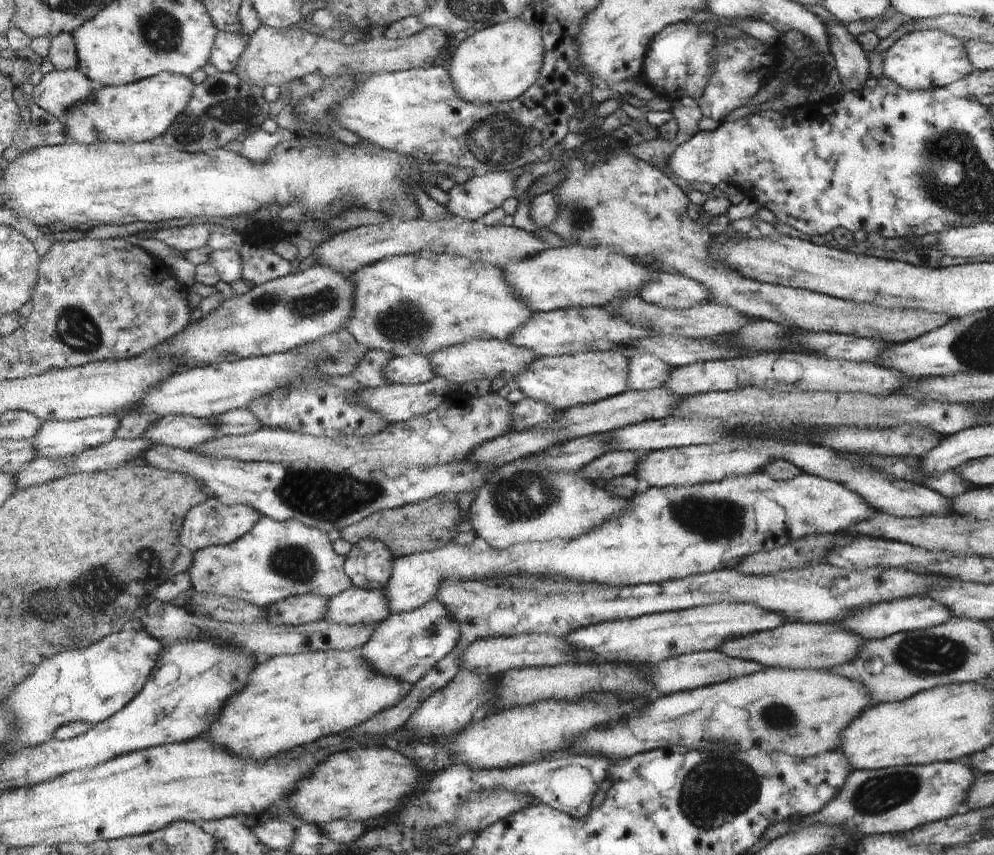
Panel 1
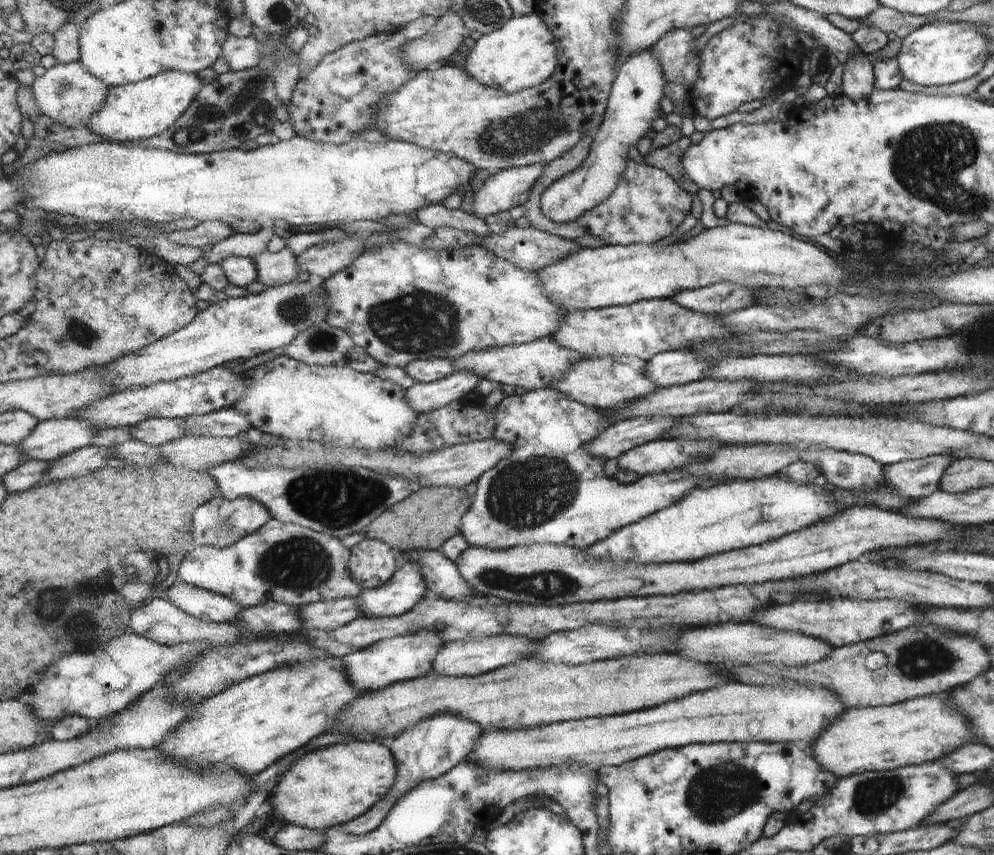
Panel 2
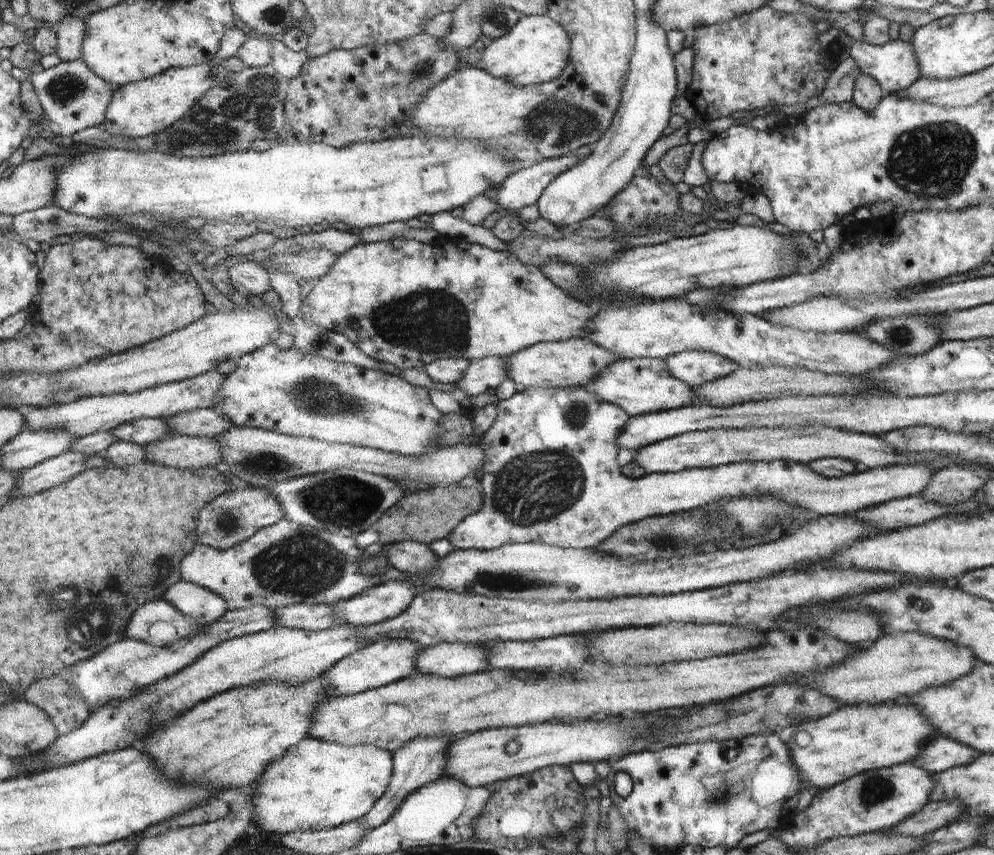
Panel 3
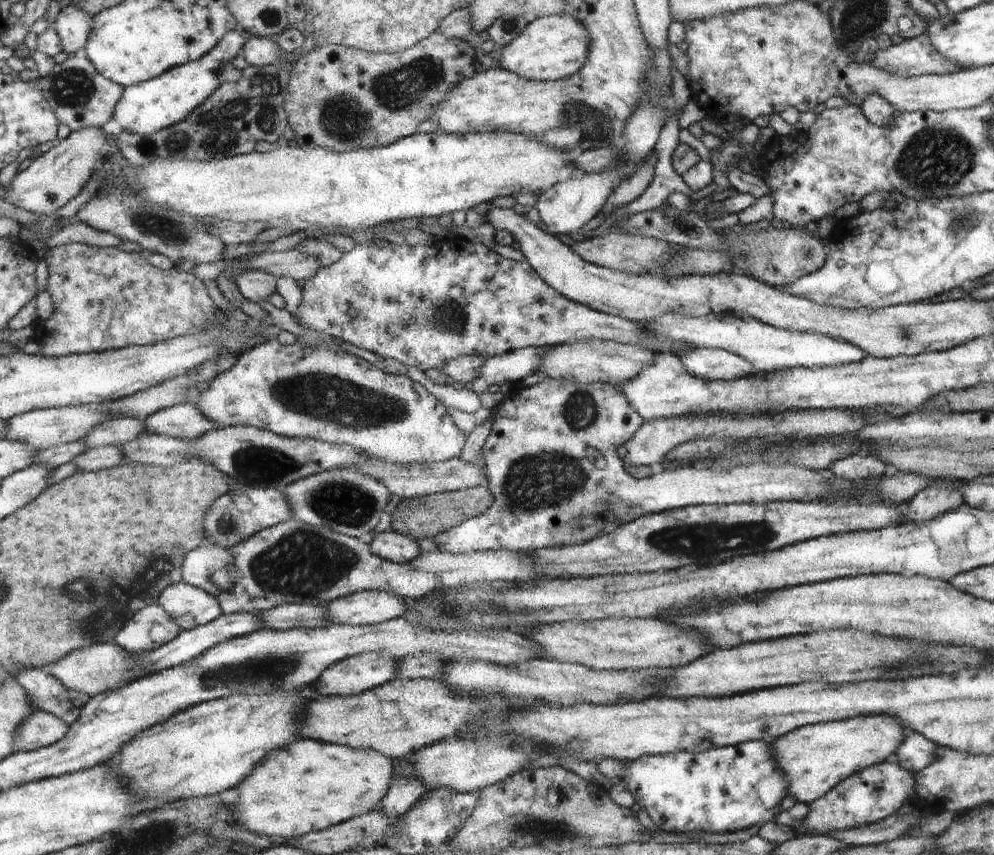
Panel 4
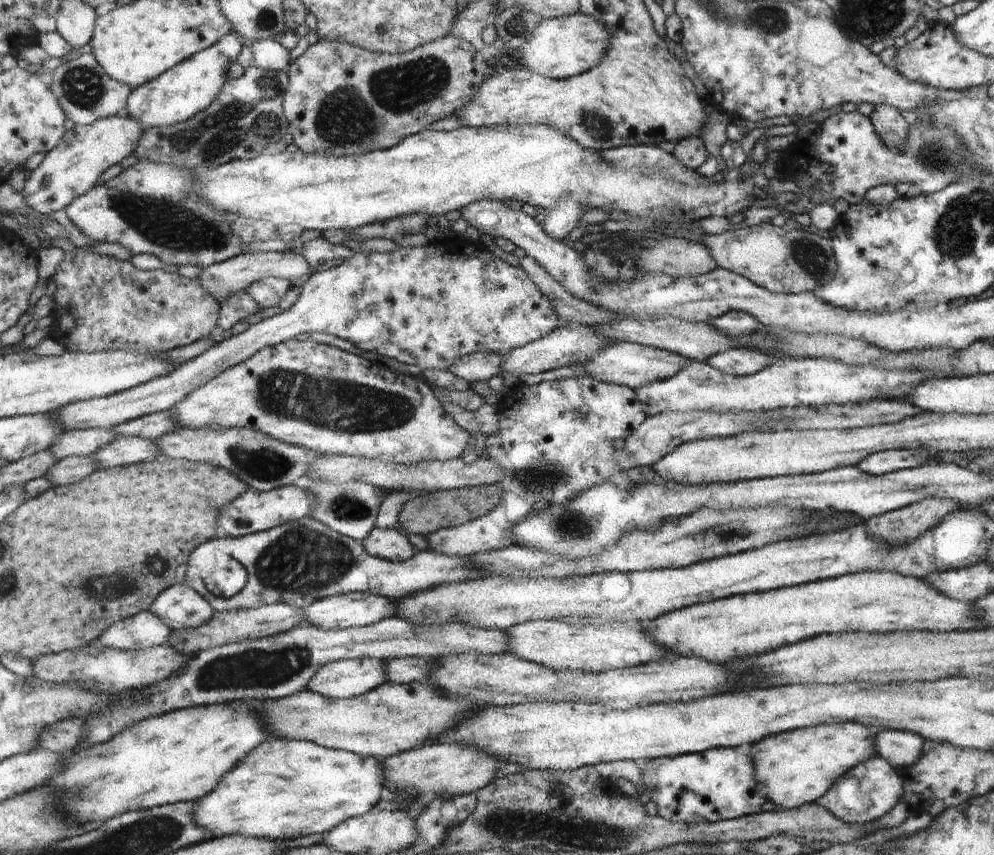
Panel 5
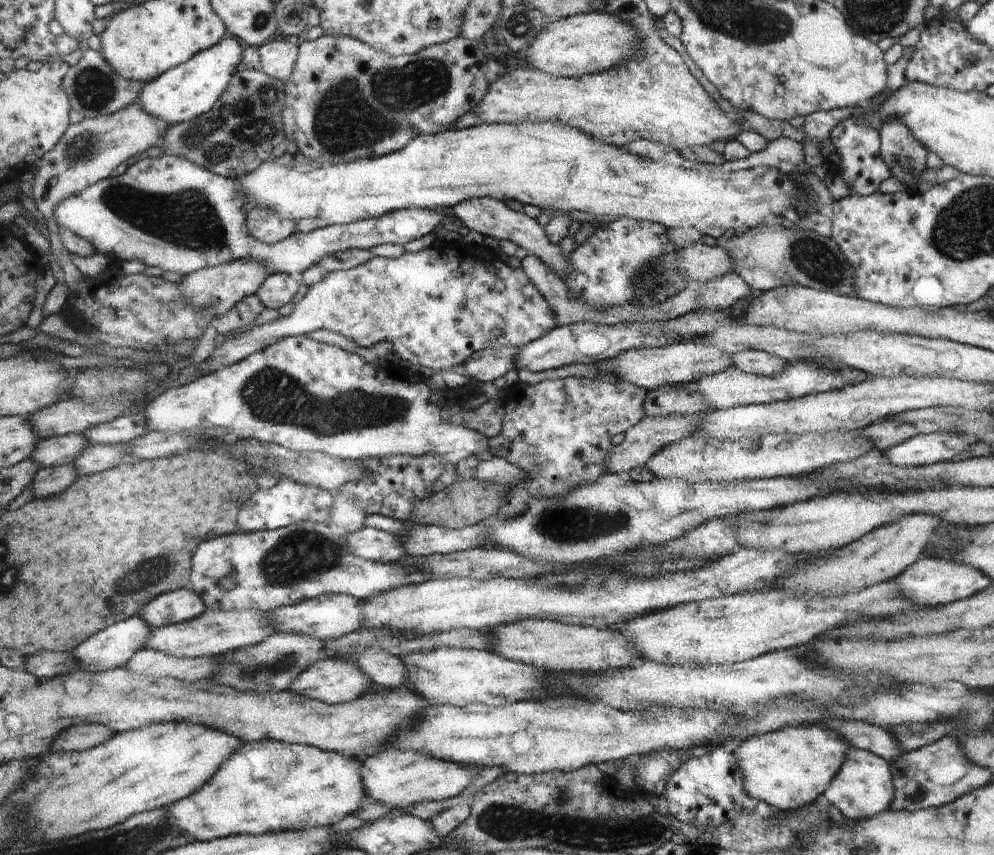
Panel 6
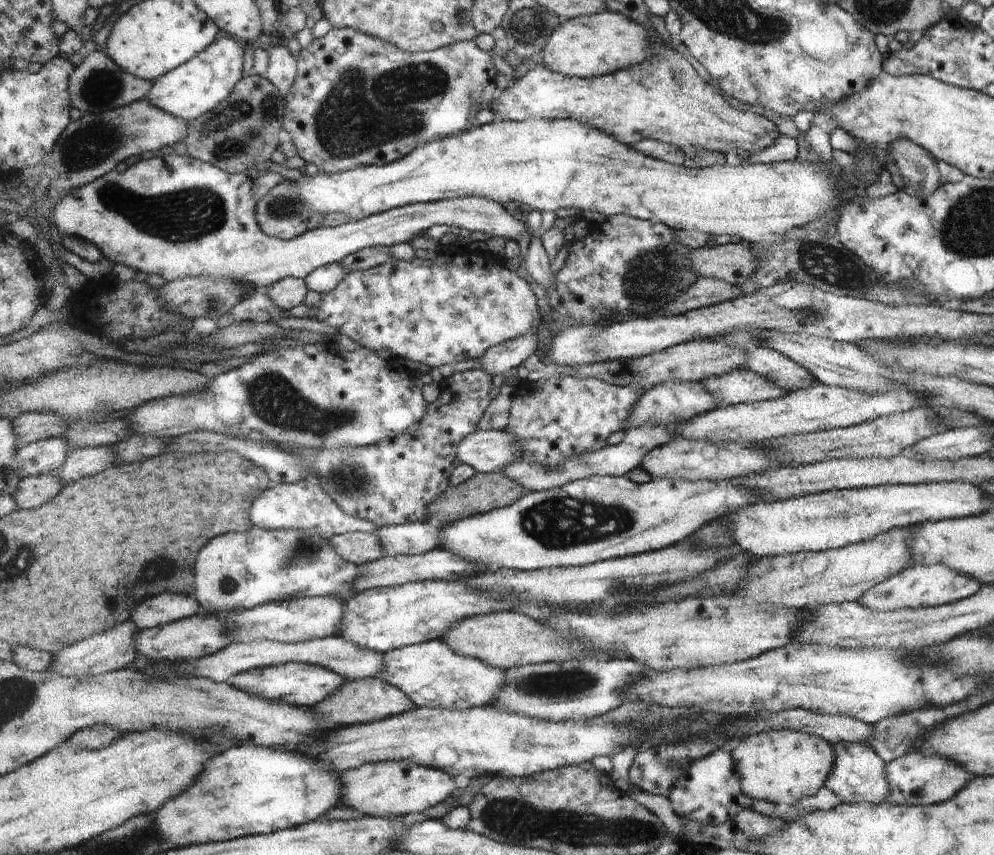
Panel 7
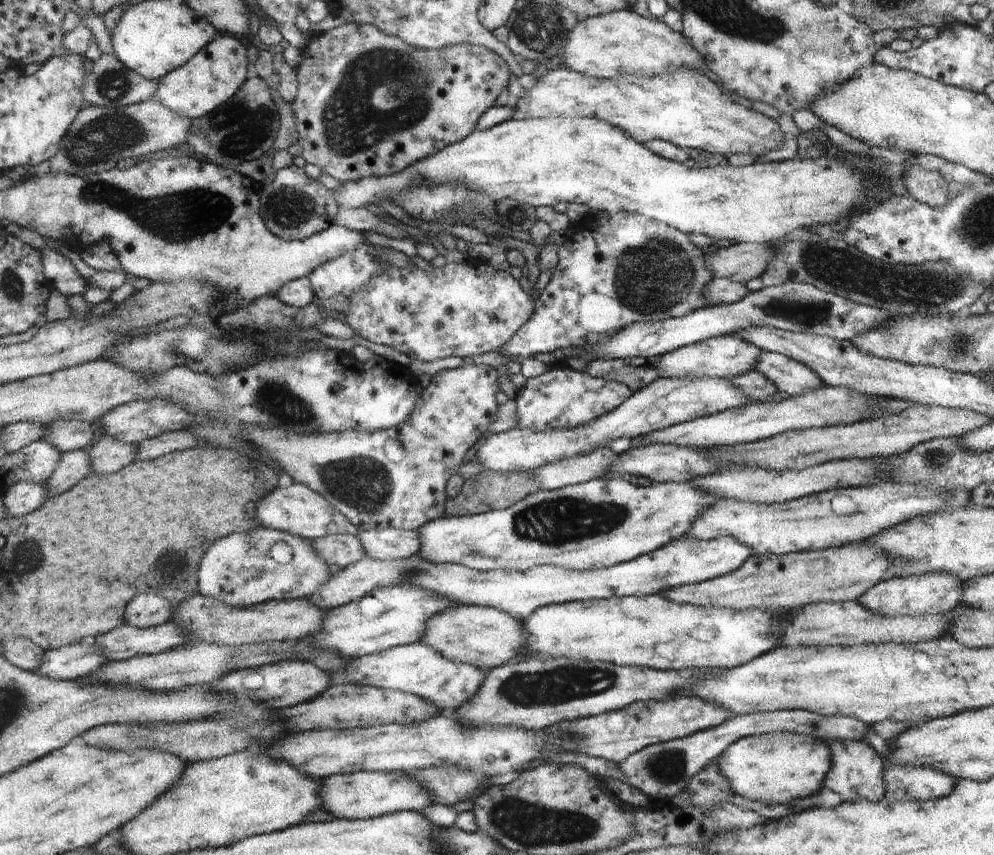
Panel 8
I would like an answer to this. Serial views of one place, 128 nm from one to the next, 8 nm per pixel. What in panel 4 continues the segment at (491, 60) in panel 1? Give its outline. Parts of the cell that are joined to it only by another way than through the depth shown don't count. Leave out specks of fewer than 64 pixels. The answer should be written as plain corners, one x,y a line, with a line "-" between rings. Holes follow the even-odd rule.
550,15
530,19
528,26
501,50
500,64
508,72
528,80
557,81
582,70
591,54
591,36
574,17

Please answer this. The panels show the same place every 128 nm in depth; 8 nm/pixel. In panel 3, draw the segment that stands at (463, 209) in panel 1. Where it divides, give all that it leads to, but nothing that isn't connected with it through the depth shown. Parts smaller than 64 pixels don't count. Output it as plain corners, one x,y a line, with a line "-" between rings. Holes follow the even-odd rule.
573,153
556,159
544,159
532,166
518,169
500,186
495,202
501,208
515,211
536,204
550,182
580,162
582,158

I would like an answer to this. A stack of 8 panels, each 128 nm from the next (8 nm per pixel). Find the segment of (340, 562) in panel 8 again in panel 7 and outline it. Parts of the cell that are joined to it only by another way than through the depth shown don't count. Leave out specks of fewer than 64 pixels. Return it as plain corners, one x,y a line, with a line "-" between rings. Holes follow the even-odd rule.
351,532
333,536
331,543
344,560
364,565
384,555
383,543
372,533

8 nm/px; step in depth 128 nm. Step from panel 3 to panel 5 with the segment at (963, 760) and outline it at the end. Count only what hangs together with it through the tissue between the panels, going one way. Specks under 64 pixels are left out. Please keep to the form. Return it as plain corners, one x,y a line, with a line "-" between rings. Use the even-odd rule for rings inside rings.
876,731
878,757
884,757
896,768
906,769
920,756
924,741
920,735
904,731

